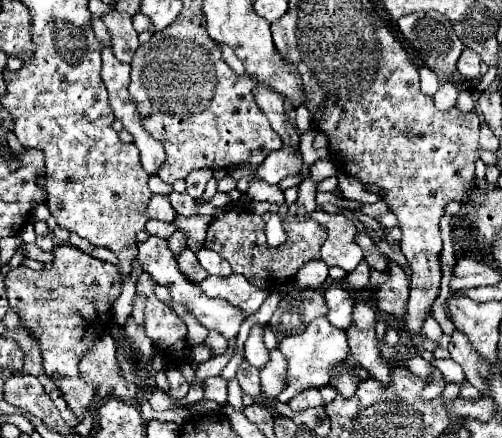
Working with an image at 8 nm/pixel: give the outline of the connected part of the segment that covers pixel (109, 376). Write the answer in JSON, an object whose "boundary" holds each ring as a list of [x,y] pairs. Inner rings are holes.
{"boundary":[[[104,332],[100,342],[92,346],[92,352],[80,360],[79,370],[82,376],[92,380],[98,390],[98,398],[108,398],[114,396],[120,400],[130,400],[138,386],[128,382],[120,370],[118,358],[116,358],[116,342],[110,336],[110,332]]]}

